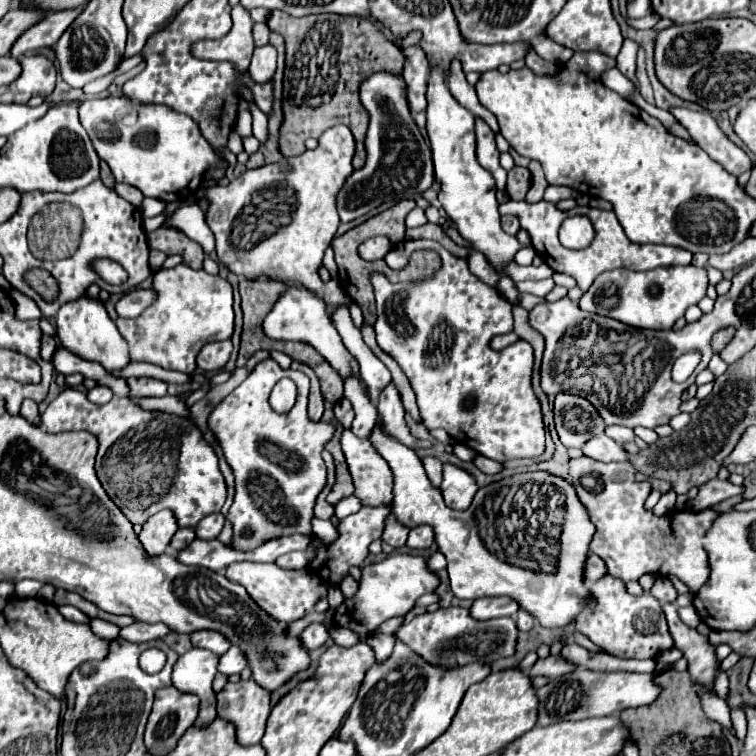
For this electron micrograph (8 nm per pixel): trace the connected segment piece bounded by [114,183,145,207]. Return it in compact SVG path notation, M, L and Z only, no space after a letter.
M116 183L114 190L120 197L132 203L135 207L140 207L143 199L145 198L142 192L134 186Z

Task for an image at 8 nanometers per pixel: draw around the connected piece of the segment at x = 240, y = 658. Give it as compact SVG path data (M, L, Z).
M230 647L228 653L224 653L224 655L220 657L218 673L234 675L234 673L240 673L244 667L246 667L246 657L242 655L242 651L240 651L238 647Z

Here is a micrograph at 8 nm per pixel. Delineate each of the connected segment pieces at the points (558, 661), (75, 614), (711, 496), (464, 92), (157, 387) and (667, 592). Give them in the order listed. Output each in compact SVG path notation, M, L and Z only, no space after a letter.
M556 655L556 657L538 659L538 661L534 663L534 667L530 669L530 677L544 675L544 677L548 677L548 679L554 679L554 677L560 677L560 675L572 671L572 669L574 669L574 665L566 663L560 655Z
M60 605L60 607L58 607L58 611L60 611L60 615L62 615L64 619L76 621L76 623L90 623L90 619L88 619L82 611L78 611L76 607L70 607L70 605Z
M712 479L704 485L700 485L700 491L696 495L696 501L688 501L688 509L690 511L702 511L702 509L708 509L710 505L716 505L728 497L734 497L734 495L742 495L744 493L744 487L740 485L732 485L730 481L720 481L720 479Z
M458 59L450 61L450 75L448 75L448 87L450 87L450 93L454 95L454 99L458 99L458 103L462 107L466 107L472 115L480 117L482 121L486 121L490 125L490 129L496 133L498 131L498 123L496 123L496 117L480 105L478 97L476 97L476 91L472 85L468 85L466 77L464 77L464 71L462 71L462 65Z
M130 377L130 395L132 397L164 397L166 383L154 377Z
M656 579L656 583L654 583L654 587L650 589L650 593L652 593L656 599L664 601L664 603L674 603L676 597L678 597L678 593L676 593L676 589L674 589L674 585L672 585L670 579Z

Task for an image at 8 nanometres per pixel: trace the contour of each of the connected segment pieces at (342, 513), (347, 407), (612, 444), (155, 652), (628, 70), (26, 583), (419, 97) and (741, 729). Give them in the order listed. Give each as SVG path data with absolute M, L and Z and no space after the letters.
M356 495L344 497L344 501L340 501L340 503L334 505L334 515L336 515L338 519L344 519L344 517L356 513L360 507L362 507L362 505L360 505L360 499L358 499Z
M343 398L334 405L334 415L337 421L344 427L350 428L354 419L354 411L348 399Z
M596 435L592 437L588 443L584 443L582 447L584 455L602 461L602 463L612 463L612 461L626 461L628 459L628 451L618 445L616 441L612 441L606 435Z
M151 648L145 650L140 658L139 665L141 669L148 674L156 674L162 670L166 663L166 654L157 649Z
M630 39L624 41L618 57L616 57L616 67L628 77L632 79L632 83L636 83L636 77L634 77L634 71L636 71L636 53L638 53L638 45Z
M30 579L22 580L16 584L15 592L18 595L27 594L27 596L16 596L16 597L20 599L35 597L43 585L44 583L41 583L36 580L30 580Z
M408 47L404 53L404 81L408 85L408 103L412 107L412 113L426 109L426 79L428 79L428 59L426 53L418 47Z
M732 709L730 715L732 715L732 723L734 723L736 737L740 741L744 741L744 735L746 735L746 715L744 715L744 711L742 709Z

